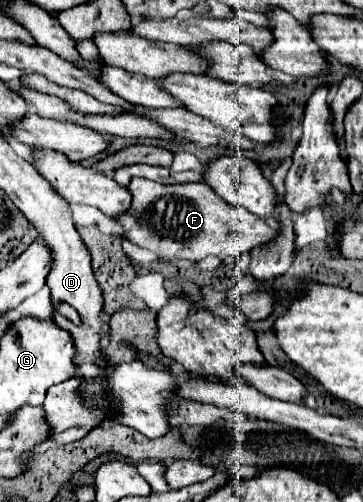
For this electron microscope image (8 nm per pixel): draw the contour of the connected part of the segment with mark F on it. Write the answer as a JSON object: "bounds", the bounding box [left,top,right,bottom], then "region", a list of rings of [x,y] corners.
{"bounds":[117,179,279,263],"region":[[[133,179],[129,191],[135,203],[131,203],[131,211],[123,219],[117,219],[125,227],[127,239],[171,263],[197,263],[209,255],[221,261],[241,257],[279,235],[279,229],[269,227],[267,221],[223,203],[207,183],[159,185],[149,179]]]}

